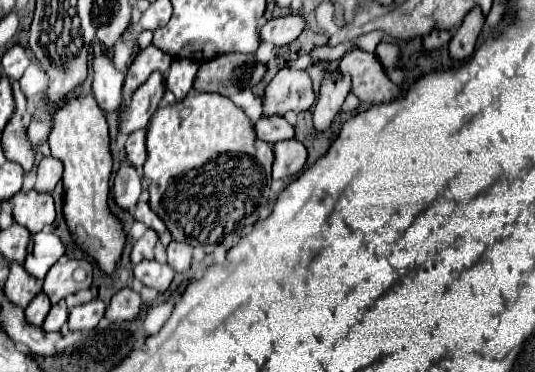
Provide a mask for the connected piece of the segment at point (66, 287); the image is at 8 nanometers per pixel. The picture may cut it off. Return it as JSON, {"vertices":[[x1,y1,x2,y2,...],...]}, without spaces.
{"vertices":[[60,260,46,274,44,292,48,294,50,302,56,304,58,300,76,294,78,290,90,288,92,274,94,266,88,260]]}

